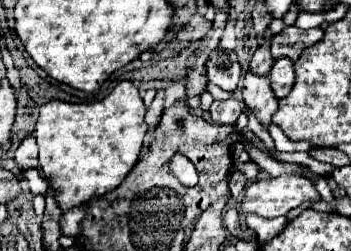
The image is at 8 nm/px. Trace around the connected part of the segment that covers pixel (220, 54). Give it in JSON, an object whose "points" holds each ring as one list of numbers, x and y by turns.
{"points":[[215,49,211,51,207,59,207,77,211,83,225,91,235,91,239,77,241,77,241,67,237,61,237,55,227,49]]}

